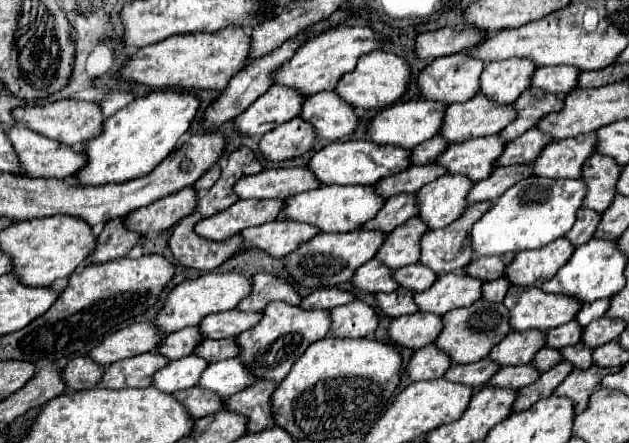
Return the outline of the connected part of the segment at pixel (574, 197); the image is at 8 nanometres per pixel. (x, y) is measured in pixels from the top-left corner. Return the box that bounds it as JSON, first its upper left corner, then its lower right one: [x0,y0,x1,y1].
[470,176,586,256]

